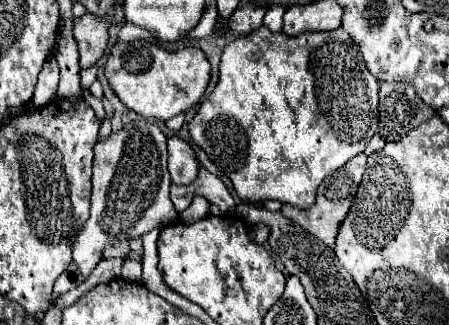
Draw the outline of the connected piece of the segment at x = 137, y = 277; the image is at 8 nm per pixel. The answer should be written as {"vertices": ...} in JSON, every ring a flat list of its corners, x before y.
{"vertices":[[127,259,123,263,123,277,129,279,129,281,141,281,141,263]]}

